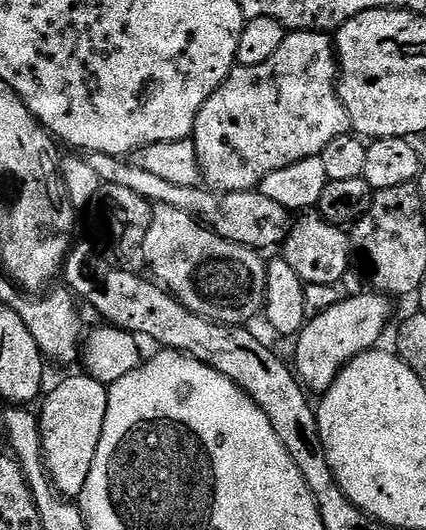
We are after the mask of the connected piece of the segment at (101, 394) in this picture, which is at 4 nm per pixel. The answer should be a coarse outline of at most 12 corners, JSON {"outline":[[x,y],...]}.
{"outline":[[85,373],[37,412],[42,461],[63,499],[81,496],[104,433],[108,387]]}

